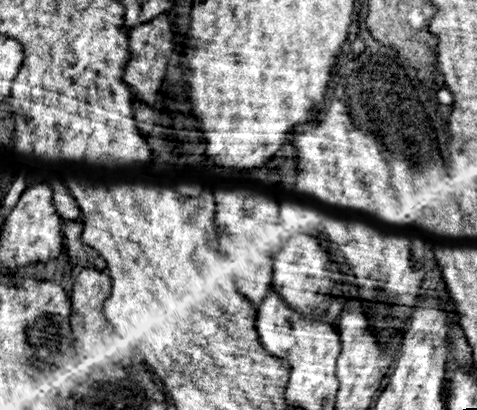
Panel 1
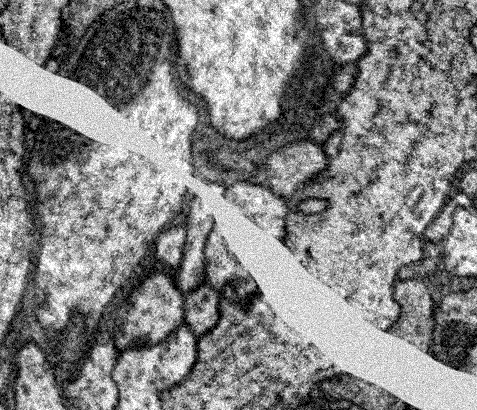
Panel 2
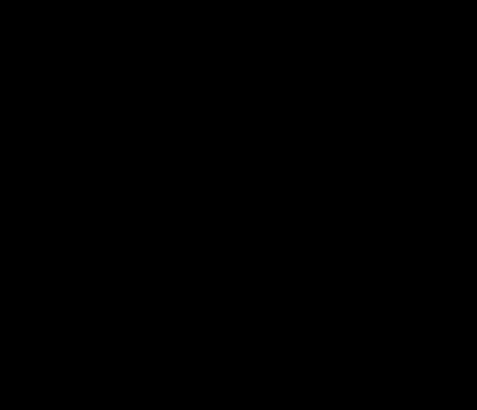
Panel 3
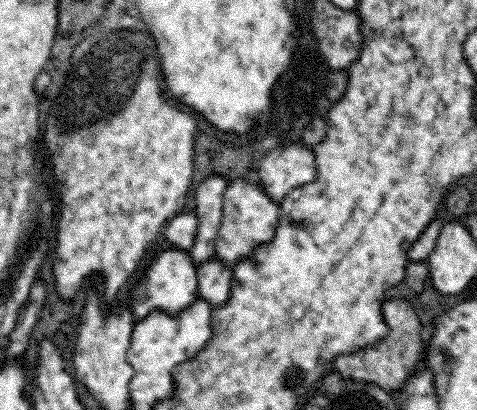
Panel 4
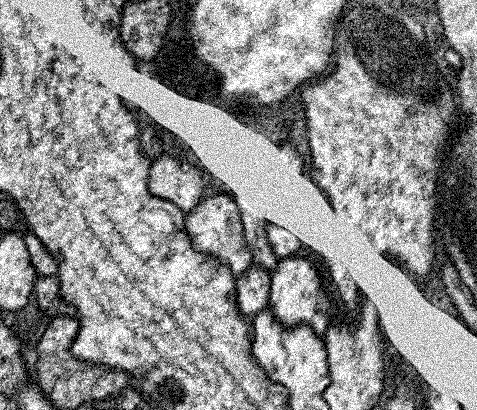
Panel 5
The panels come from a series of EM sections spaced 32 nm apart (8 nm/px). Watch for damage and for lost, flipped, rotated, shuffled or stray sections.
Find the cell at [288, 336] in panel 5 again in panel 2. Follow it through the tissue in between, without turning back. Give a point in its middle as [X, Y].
[140, 375]

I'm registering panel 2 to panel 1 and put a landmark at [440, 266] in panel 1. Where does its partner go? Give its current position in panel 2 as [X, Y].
[17, 304]

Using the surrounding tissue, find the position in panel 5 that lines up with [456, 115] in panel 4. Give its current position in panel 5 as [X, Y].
[7, 130]

